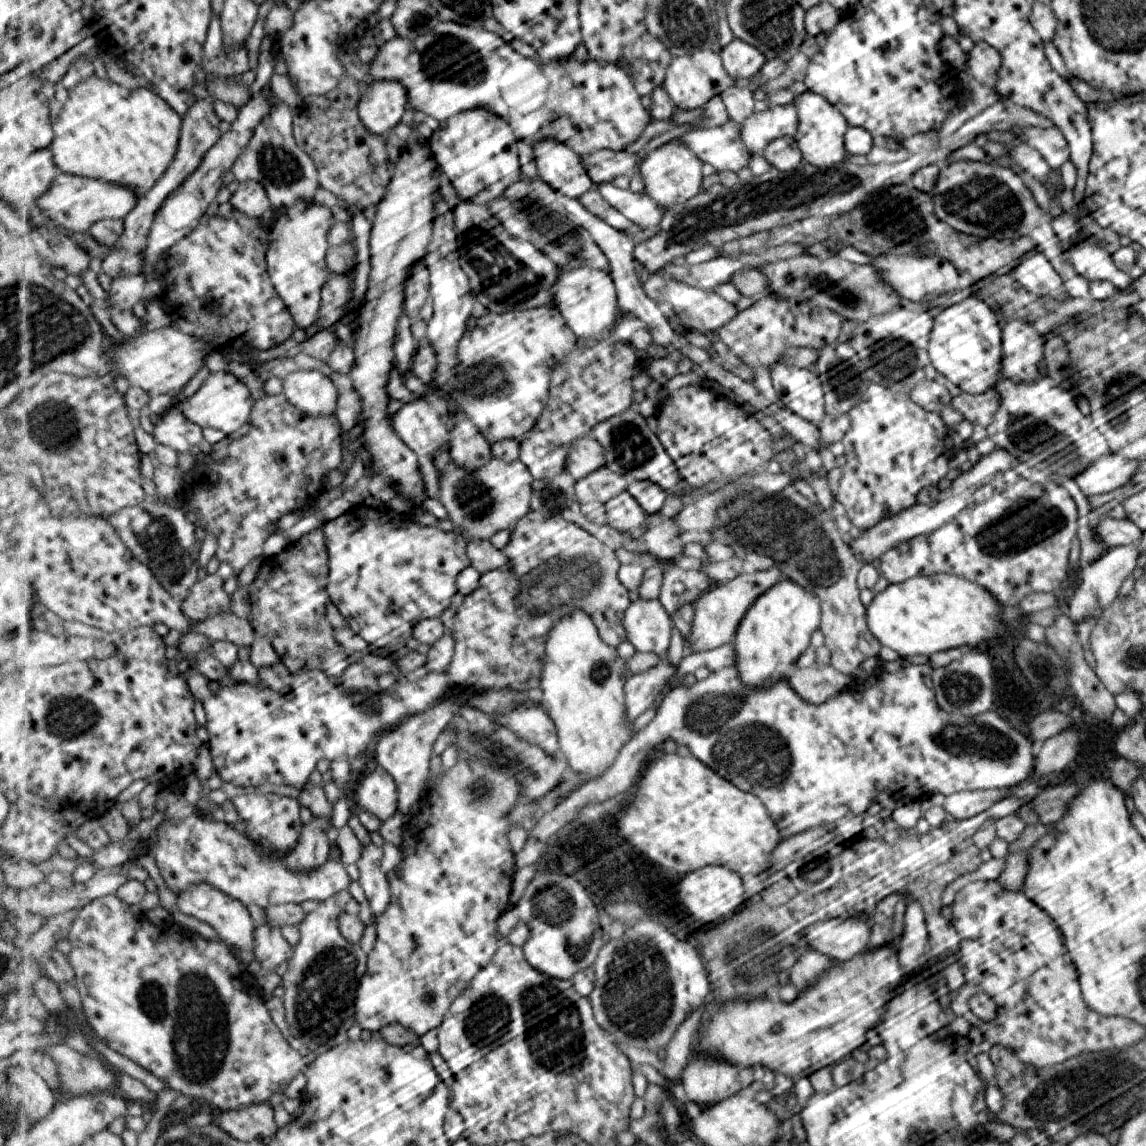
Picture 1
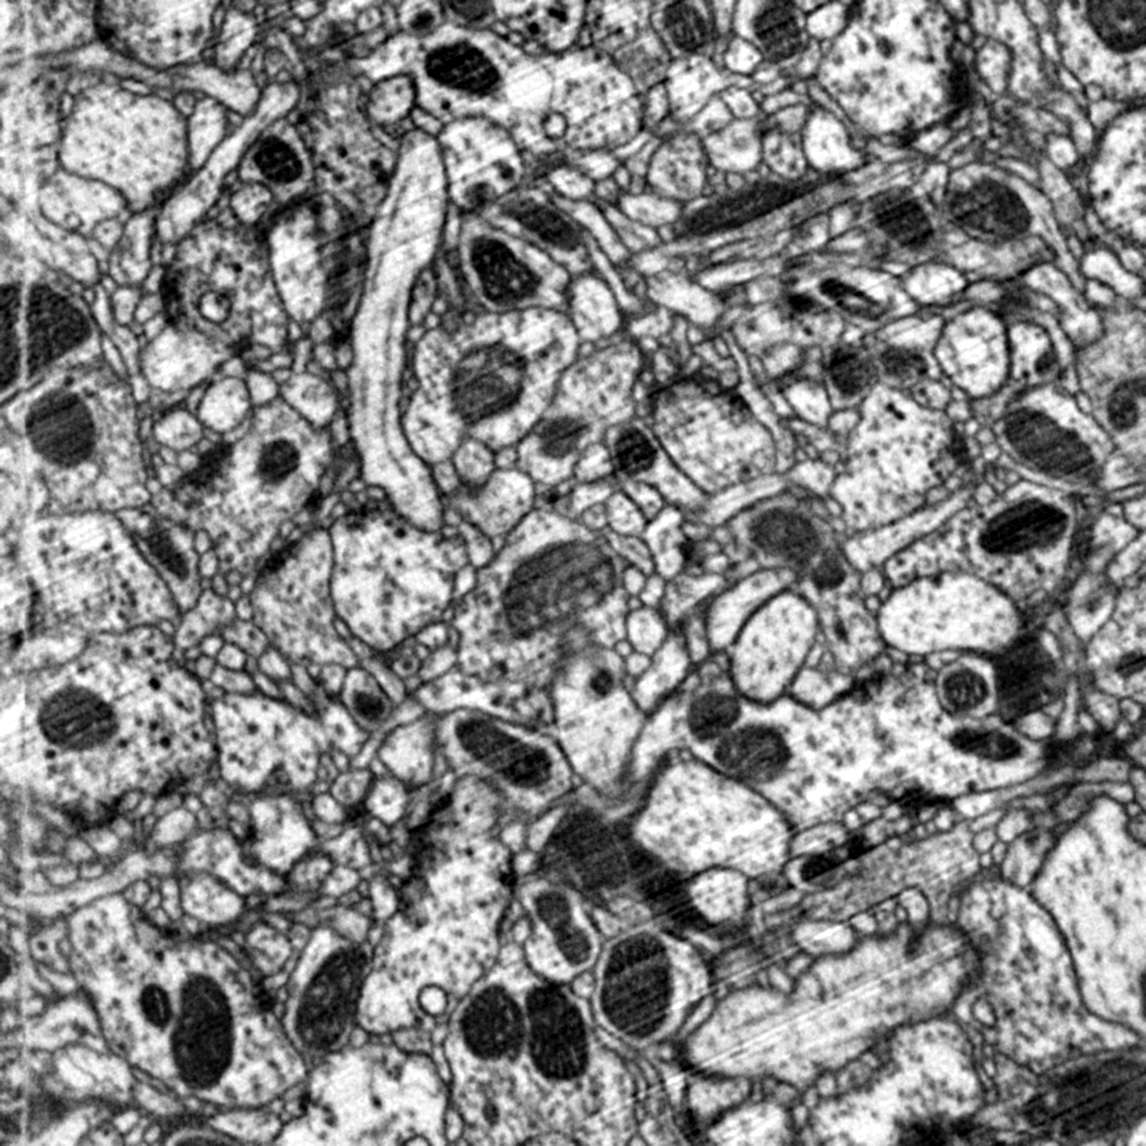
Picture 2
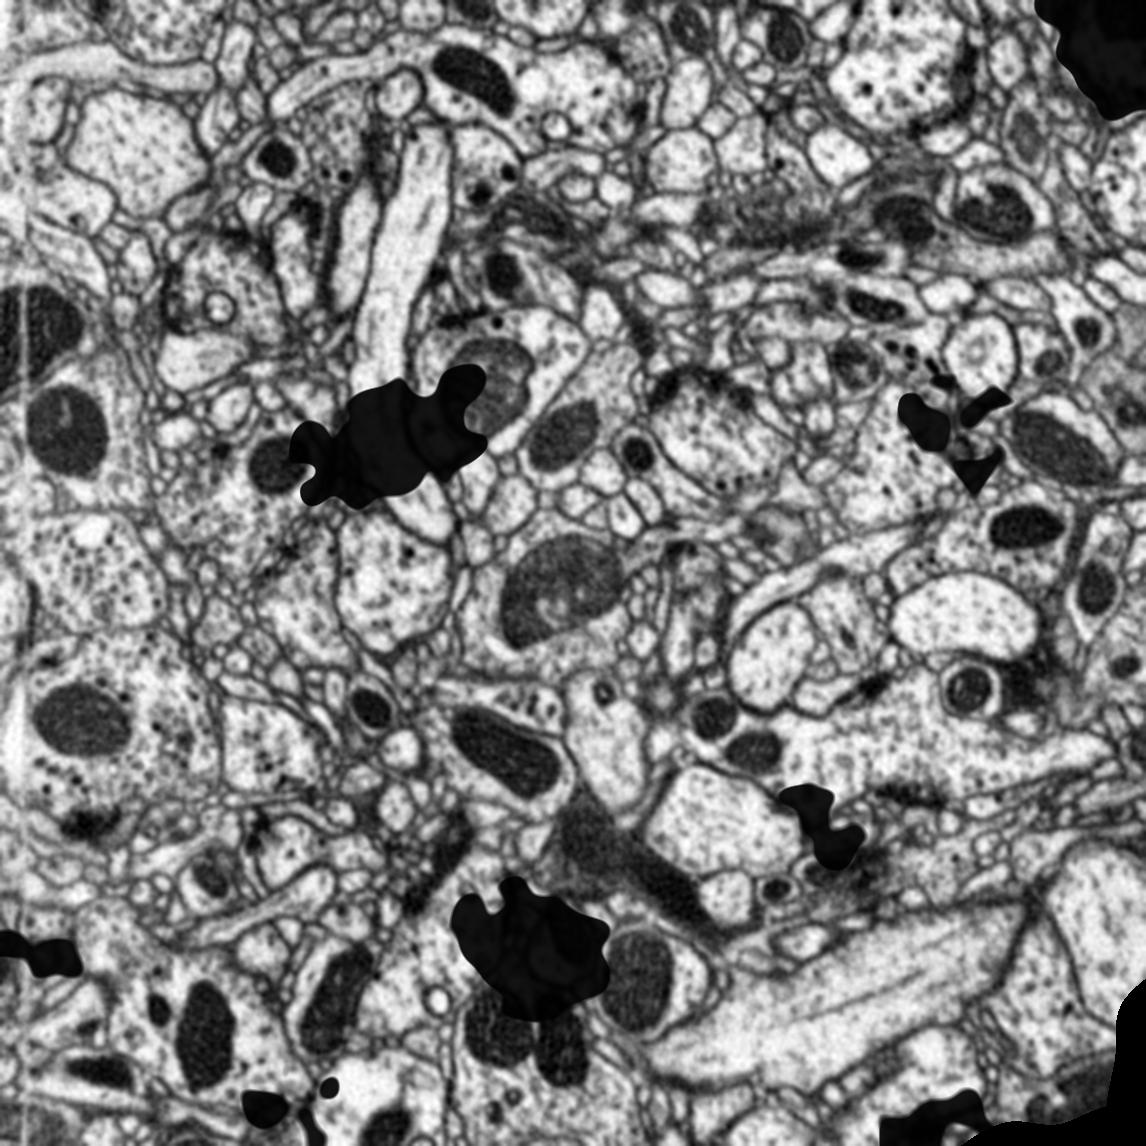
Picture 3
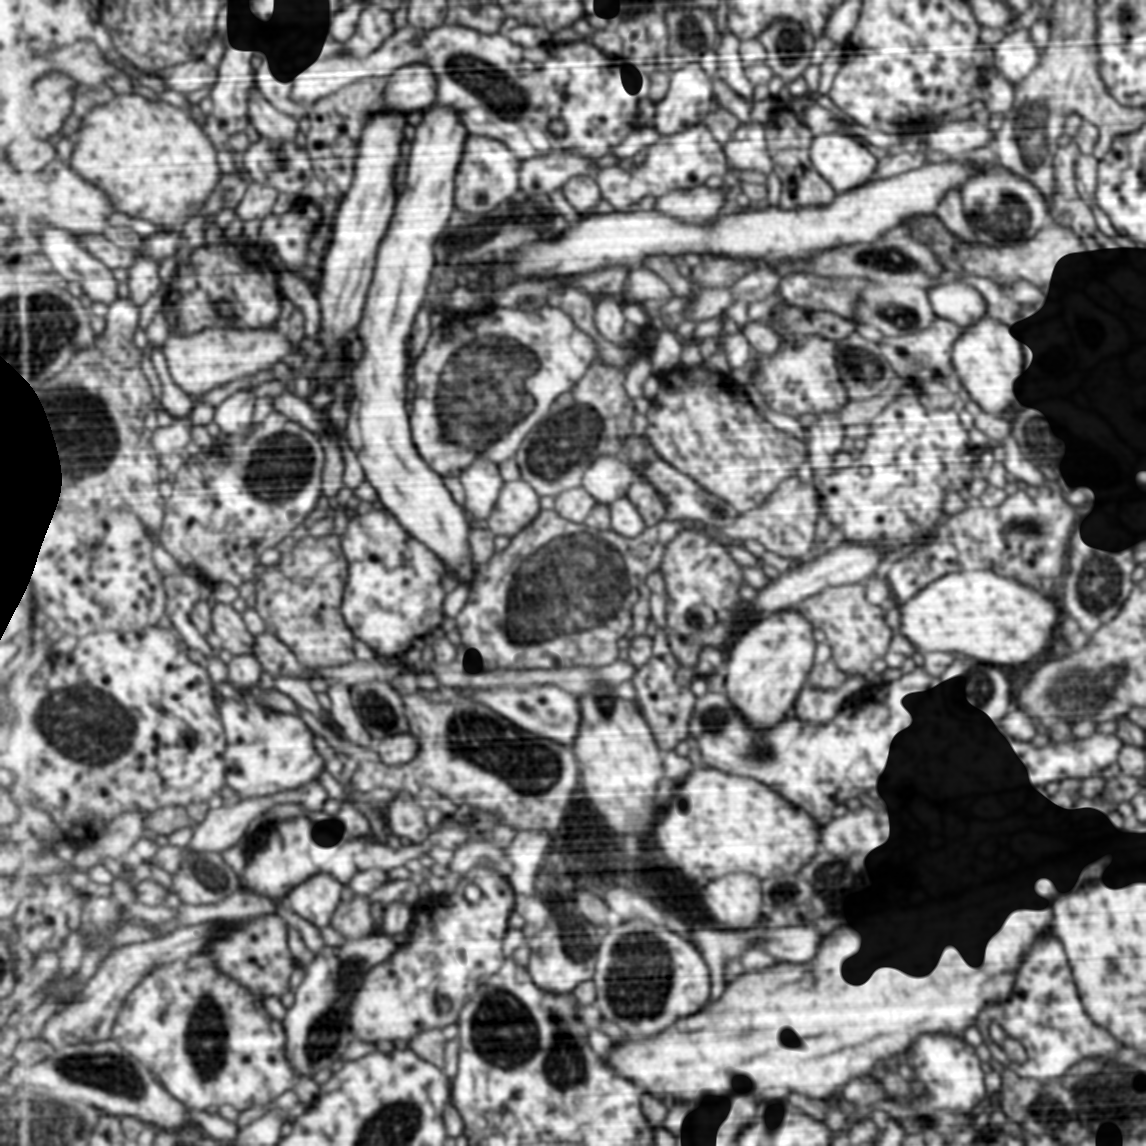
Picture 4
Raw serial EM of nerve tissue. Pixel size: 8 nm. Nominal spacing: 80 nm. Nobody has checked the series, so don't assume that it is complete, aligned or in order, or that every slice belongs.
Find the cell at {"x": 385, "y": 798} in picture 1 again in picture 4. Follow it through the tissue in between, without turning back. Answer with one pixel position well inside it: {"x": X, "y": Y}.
{"x": 405, "y": 817}

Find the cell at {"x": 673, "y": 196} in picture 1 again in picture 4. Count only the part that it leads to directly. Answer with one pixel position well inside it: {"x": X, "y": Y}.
{"x": 680, "y": 162}

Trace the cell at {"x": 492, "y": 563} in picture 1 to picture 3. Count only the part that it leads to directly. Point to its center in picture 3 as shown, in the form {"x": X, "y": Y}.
{"x": 479, "y": 544}

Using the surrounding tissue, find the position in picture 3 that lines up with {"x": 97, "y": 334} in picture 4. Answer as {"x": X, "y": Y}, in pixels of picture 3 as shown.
{"x": 97, "y": 334}

